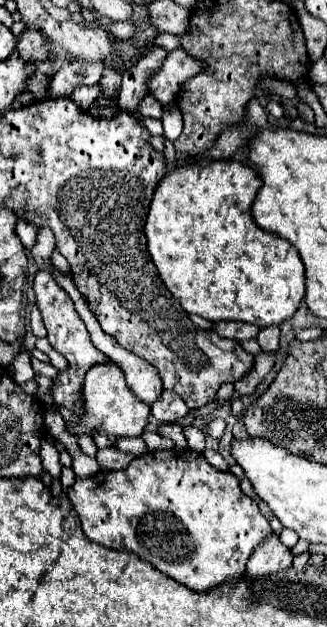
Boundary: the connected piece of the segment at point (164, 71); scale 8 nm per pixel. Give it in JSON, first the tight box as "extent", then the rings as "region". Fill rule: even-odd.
{"extent":[148,48,202,106],"region":[[[176,48],[168,52],[168,58],[160,68],[160,74],[156,72],[148,82],[150,94],[164,106],[172,104],[178,96],[178,88],[182,88],[182,84],[198,72],[202,72],[202,64],[198,64],[198,60],[194,60],[194,56],[190,56],[186,50]]]}

